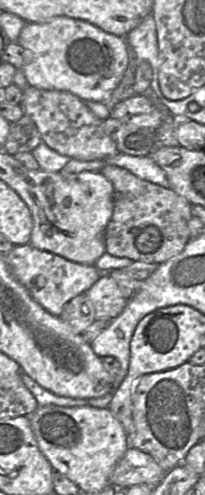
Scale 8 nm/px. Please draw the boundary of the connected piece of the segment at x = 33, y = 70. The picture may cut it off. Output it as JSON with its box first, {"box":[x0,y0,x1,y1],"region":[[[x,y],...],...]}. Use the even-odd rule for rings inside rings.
{"box":[16,16,129,103],"region":[[[58,16],[43,23],[26,23],[16,42],[25,49],[25,65],[22,71],[29,86],[66,91],[84,102],[107,103],[129,64],[129,46],[123,37],[107,33],[81,19]]]}

